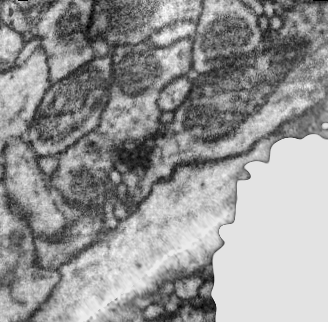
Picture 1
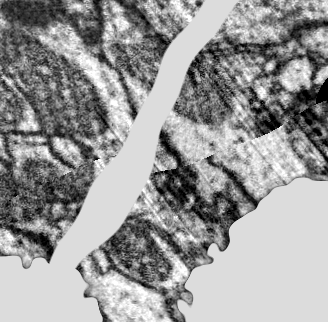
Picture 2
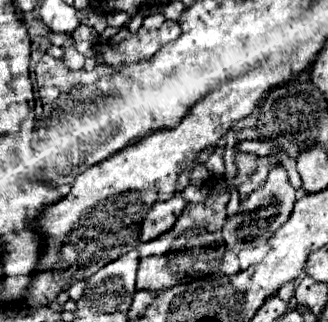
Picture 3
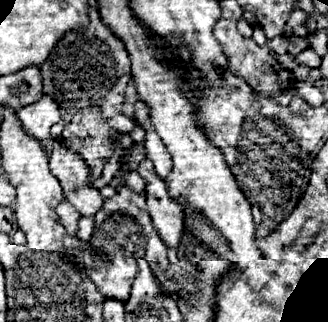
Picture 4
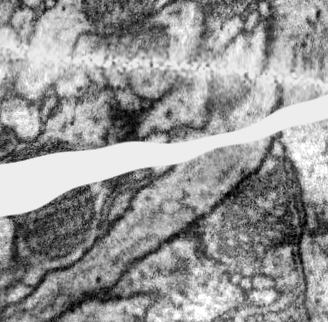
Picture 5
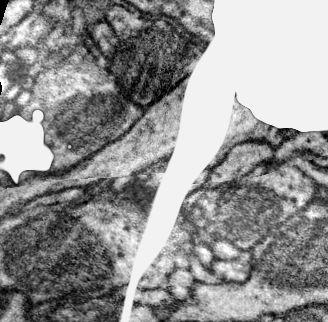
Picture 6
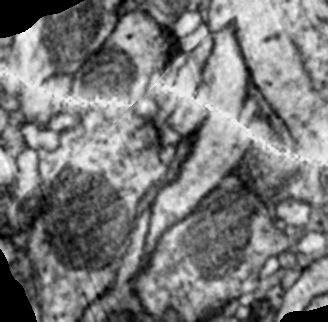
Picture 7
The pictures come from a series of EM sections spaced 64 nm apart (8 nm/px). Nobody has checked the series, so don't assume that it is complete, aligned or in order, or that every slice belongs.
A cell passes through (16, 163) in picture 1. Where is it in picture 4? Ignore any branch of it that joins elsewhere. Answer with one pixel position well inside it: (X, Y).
(37, 119)

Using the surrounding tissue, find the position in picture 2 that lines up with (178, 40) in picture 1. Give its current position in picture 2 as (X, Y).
(11, 150)

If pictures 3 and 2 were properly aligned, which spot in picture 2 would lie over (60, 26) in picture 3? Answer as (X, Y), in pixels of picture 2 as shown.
(293, 72)

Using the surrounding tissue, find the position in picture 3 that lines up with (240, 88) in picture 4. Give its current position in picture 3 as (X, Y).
(132, 75)

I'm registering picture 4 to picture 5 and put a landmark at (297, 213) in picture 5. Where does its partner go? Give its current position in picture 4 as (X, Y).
(300, 184)

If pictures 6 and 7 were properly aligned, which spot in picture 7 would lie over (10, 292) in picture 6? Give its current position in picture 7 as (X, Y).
(39, 257)

